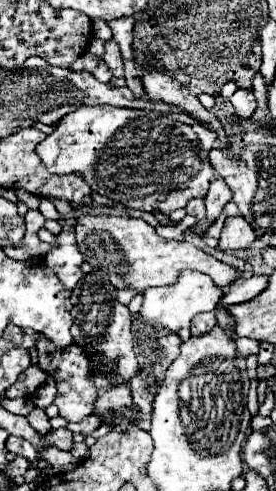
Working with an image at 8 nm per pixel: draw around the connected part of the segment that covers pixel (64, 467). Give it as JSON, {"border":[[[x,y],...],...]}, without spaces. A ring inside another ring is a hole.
{"border":[[[43,447],[39,451],[39,459],[47,461],[55,471],[61,471],[61,473],[65,473],[77,465],[75,457],[69,451],[63,451],[57,447]]]}

